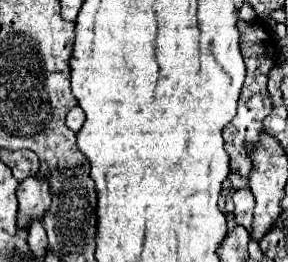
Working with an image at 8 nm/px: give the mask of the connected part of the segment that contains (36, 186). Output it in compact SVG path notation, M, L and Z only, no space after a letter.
M28 177L20 183L18 191L18 219L20 227L30 225L34 219L44 217L48 205L50 205L50 183L48 177Z

